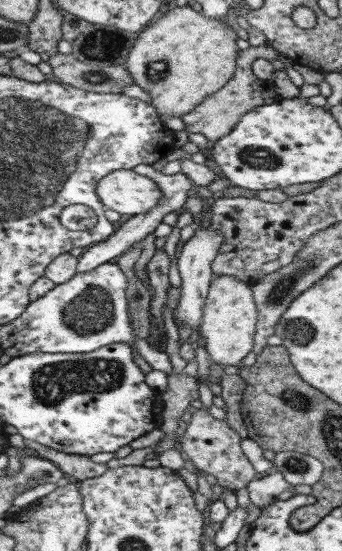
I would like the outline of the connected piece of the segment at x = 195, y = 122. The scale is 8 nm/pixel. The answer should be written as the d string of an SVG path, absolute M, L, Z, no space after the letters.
M262 46L238 51L236 68L233 75L226 81L226 84L210 96L203 98L202 102L197 104L190 112L180 116L185 130L202 134L207 140L210 140L210 143L214 143L215 140L218 140L221 136L230 132L231 128L234 128L242 114L257 106L272 104L277 101L280 96L274 92L272 84L266 81L263 82L251 71L251 62L254 59L262 60L262 56L264 56Z

